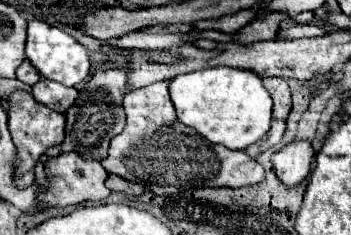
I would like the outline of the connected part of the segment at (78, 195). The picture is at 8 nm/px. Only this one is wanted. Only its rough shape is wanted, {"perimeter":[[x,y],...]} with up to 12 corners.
{"perimeter":[[76,152],[46,162],[56,208],[106,200],[108,172]]}

